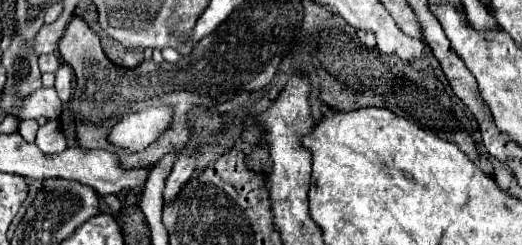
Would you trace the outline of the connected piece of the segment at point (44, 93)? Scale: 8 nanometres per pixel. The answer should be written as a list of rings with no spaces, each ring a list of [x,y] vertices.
[[[42,86],[30,97],[20,99],[22,103],[18,105],[18,117],[20,121],[24,119],[38,119],[38,117],[46,117],[46,119],[58,119],[58,115],[62,112],[62,101],[60,101],[54,87]]]

